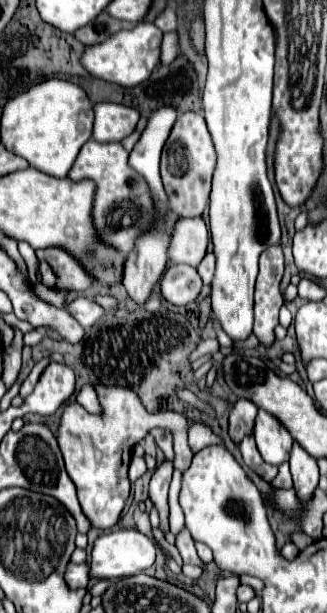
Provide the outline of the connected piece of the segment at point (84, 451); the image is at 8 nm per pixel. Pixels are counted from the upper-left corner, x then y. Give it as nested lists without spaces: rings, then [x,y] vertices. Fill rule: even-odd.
[[[95,383],[95,391],[101,403],[101,413],[93,415],[83,409],[79,403],[67,403],[61,415],[61,423],[57,429],[57,441],[65,459],[67,473],[77,487],[77,497],[83,513],[97,529],[111,529],[125,507],[129,497],[131,481],[127,477],[127,469],[133,457],[133,447],[149,433],[153,427],[169,427],[175,437],[175,469],[185,471],[191,463],[191,449],[187,445],[187,421],[185,415],[175,411],[163,411],[151,415],[141,397],[129,387],[119,385],[103,385]]]

